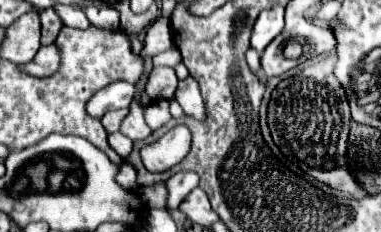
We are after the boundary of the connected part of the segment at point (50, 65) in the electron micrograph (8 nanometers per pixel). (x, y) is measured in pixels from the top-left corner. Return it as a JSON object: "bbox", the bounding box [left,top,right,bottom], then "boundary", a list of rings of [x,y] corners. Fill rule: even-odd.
{"bbox":[19,44,59,76],"boundary":[[[55,44],[51,46],[41,46],[37,56],[29,62],[29,64],[21,64],[19,70],[29,74],[29,76],[51,76],[55,74],[59,68],[59,50],[55,48]]]}

